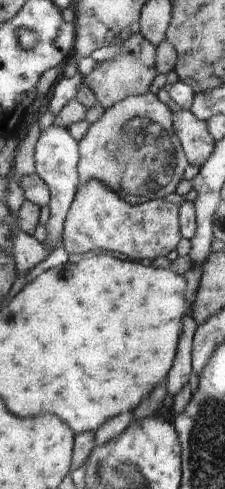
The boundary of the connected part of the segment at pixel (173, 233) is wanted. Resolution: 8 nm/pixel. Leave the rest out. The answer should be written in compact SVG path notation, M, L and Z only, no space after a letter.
M87 180L77 187L68 209L61 234L62 244L69 254L82 254L90 250L112 250L126 254L132 261L166 256L180 242L178 208L185 202L182 195L170 193L161 199L130 204L108 188L102 181Z

